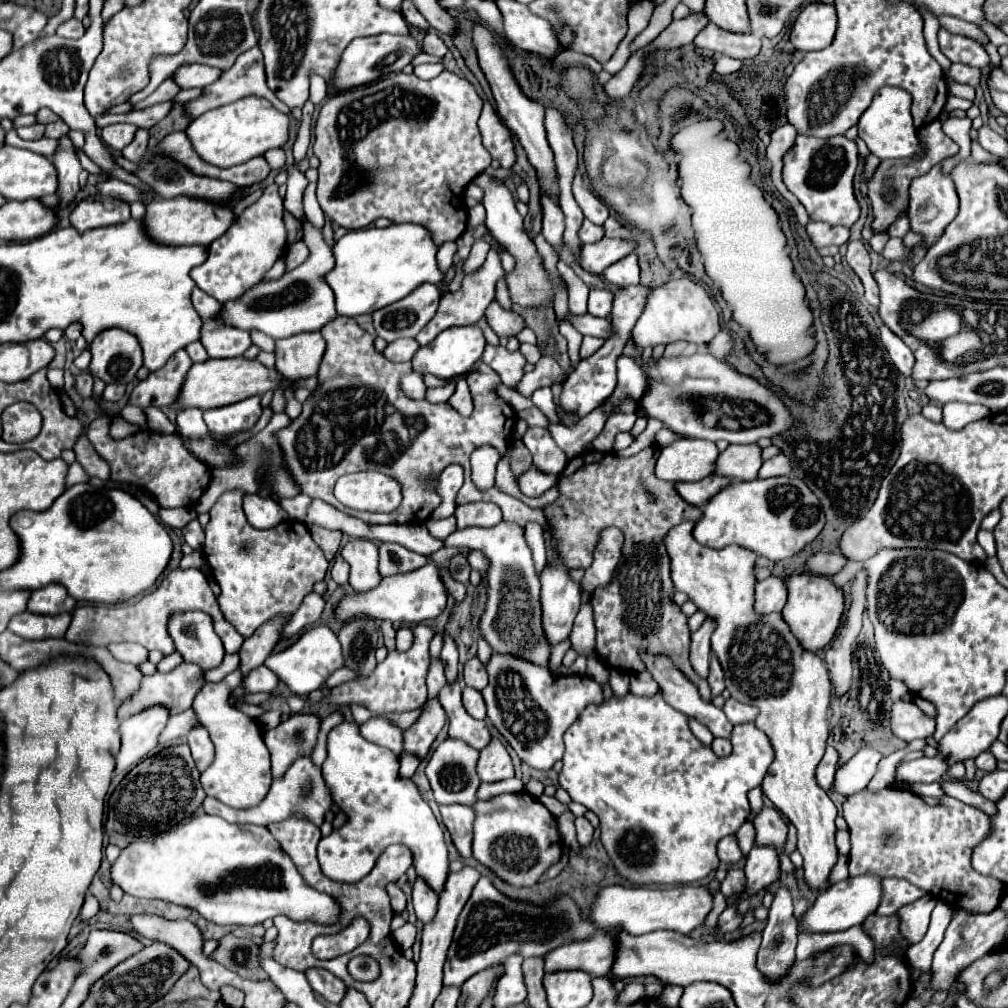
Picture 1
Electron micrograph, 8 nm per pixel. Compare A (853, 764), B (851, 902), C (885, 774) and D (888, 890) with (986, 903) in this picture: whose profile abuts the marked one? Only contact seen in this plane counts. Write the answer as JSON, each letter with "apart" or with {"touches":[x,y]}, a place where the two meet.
{"A":{"touches":[855,793]},"B":{"touches":[866,873]},"C":{"touches":[875,792]},"D":{"touches":[907,881]}}

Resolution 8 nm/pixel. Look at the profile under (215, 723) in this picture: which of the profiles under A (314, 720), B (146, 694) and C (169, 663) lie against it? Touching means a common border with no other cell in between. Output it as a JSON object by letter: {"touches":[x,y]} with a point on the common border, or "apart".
{"A":{"touches":[270,755]},"B":{"touches":[196,693]},"C":"apart"}

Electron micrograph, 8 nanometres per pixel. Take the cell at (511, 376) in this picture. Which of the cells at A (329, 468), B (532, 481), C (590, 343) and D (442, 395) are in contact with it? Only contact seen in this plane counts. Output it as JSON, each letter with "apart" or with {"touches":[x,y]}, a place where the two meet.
{"A":{"touches":[493,369]},"B":"apart","C":"apart","D":"apart"}

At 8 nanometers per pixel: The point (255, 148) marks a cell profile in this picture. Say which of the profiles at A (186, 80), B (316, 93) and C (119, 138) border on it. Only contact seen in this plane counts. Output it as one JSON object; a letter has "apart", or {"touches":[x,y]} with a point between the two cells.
{"A":"apart","B":"apart","C":"apart"}

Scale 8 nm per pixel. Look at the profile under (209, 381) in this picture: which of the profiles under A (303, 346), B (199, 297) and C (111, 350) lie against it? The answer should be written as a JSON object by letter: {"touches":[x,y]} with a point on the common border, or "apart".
{"A":{"touches":[281,376]},"B":"apart","C":"apart"}

